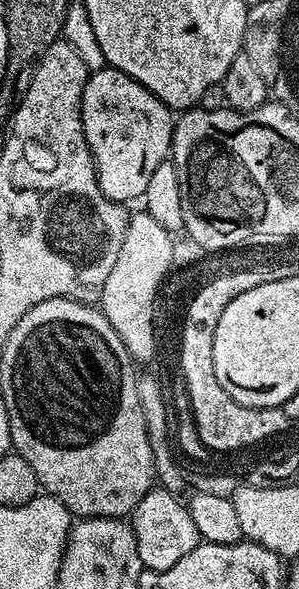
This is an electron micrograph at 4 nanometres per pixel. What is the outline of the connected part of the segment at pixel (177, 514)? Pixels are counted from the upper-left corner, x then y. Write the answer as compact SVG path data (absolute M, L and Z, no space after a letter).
M154 486L135 506L131 514L131 527L135 534L135 546L139 550L142 569L151 572L171 570L175 562L180 562L195 546L202 544L199 526L195 526L188 507L176 492L168 492L167 489Z

